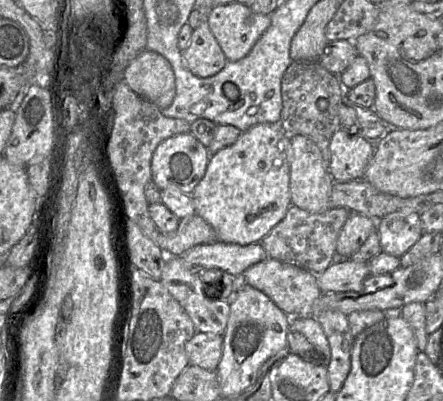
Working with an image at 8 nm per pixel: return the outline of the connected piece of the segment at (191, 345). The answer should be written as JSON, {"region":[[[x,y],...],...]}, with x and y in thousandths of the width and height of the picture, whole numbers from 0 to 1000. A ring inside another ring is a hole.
{"region":[[[442,828],[418,858],[429,910],[488,925],[501,888],[503,835]]]}

